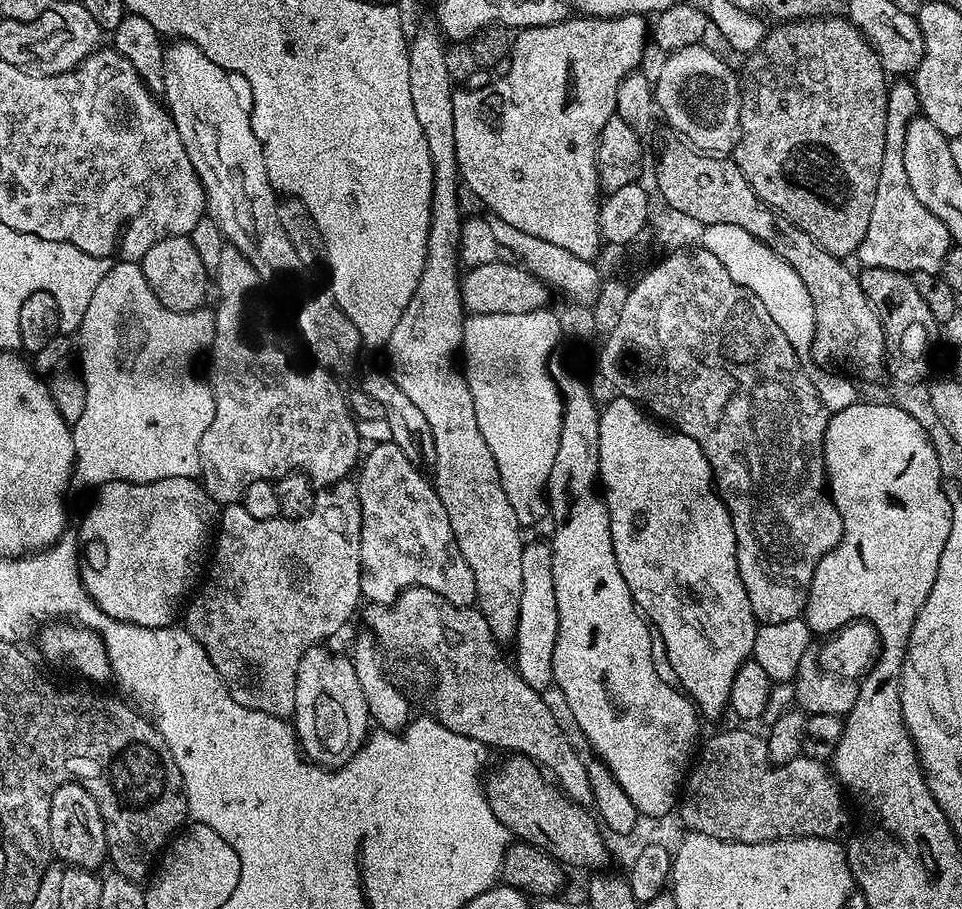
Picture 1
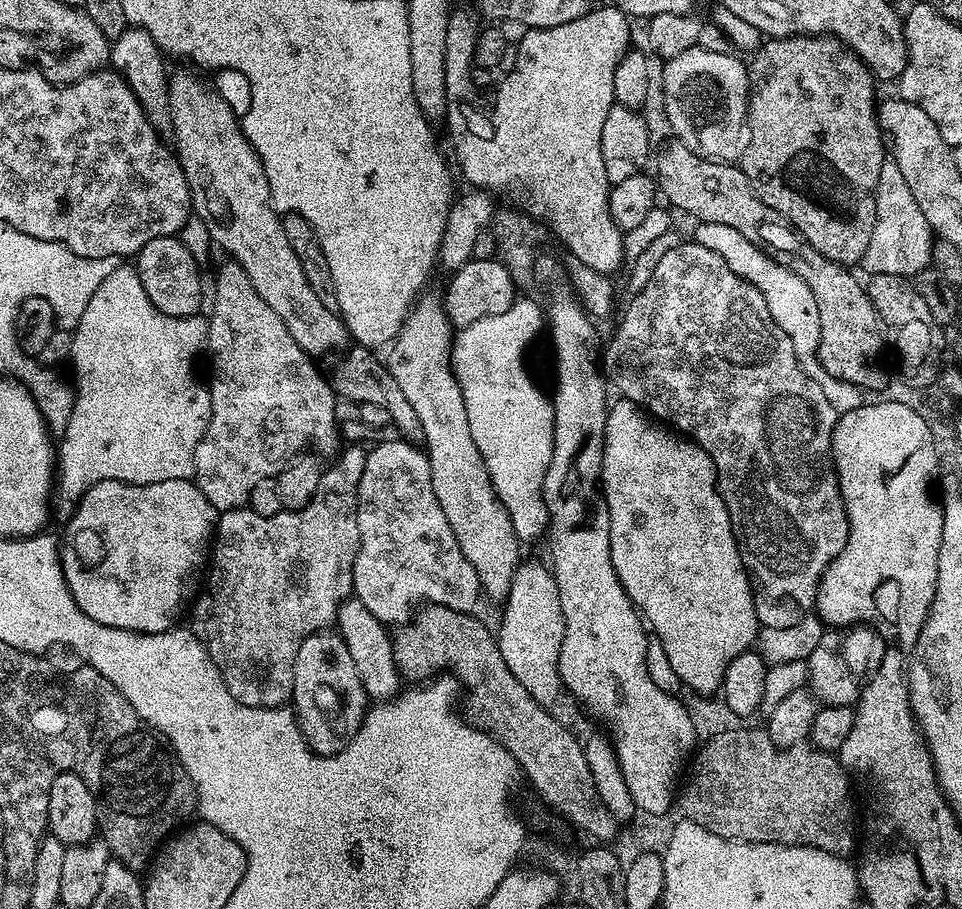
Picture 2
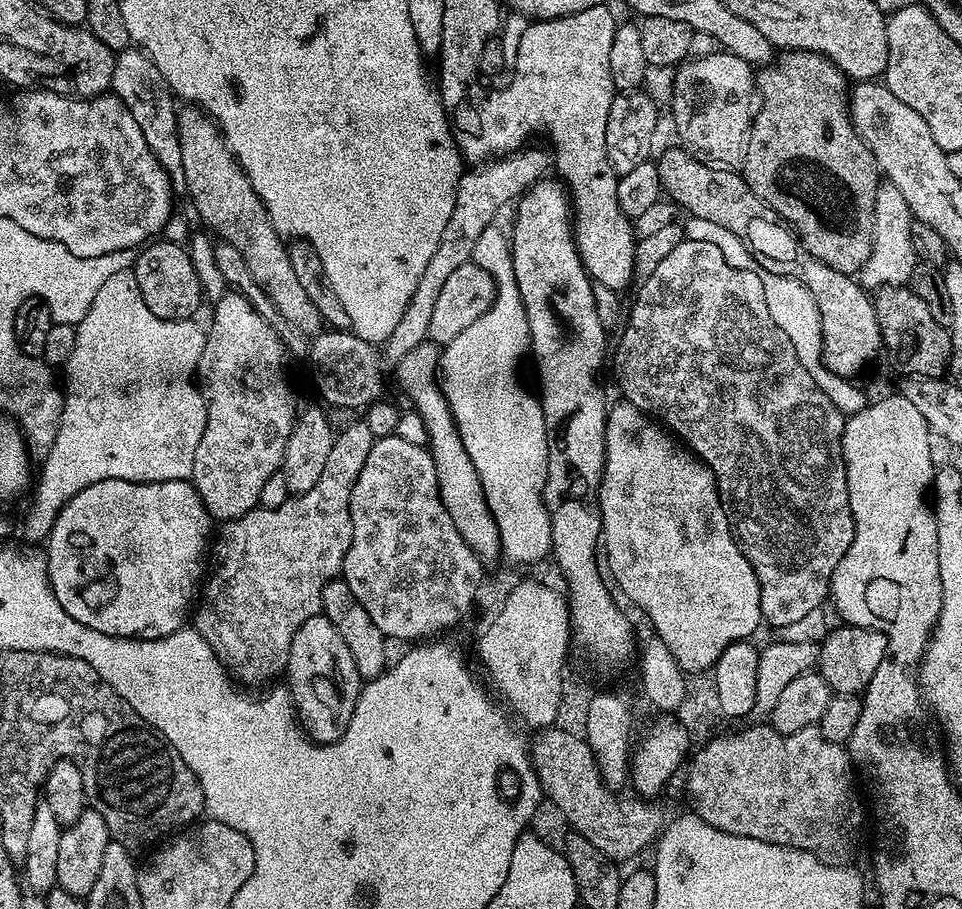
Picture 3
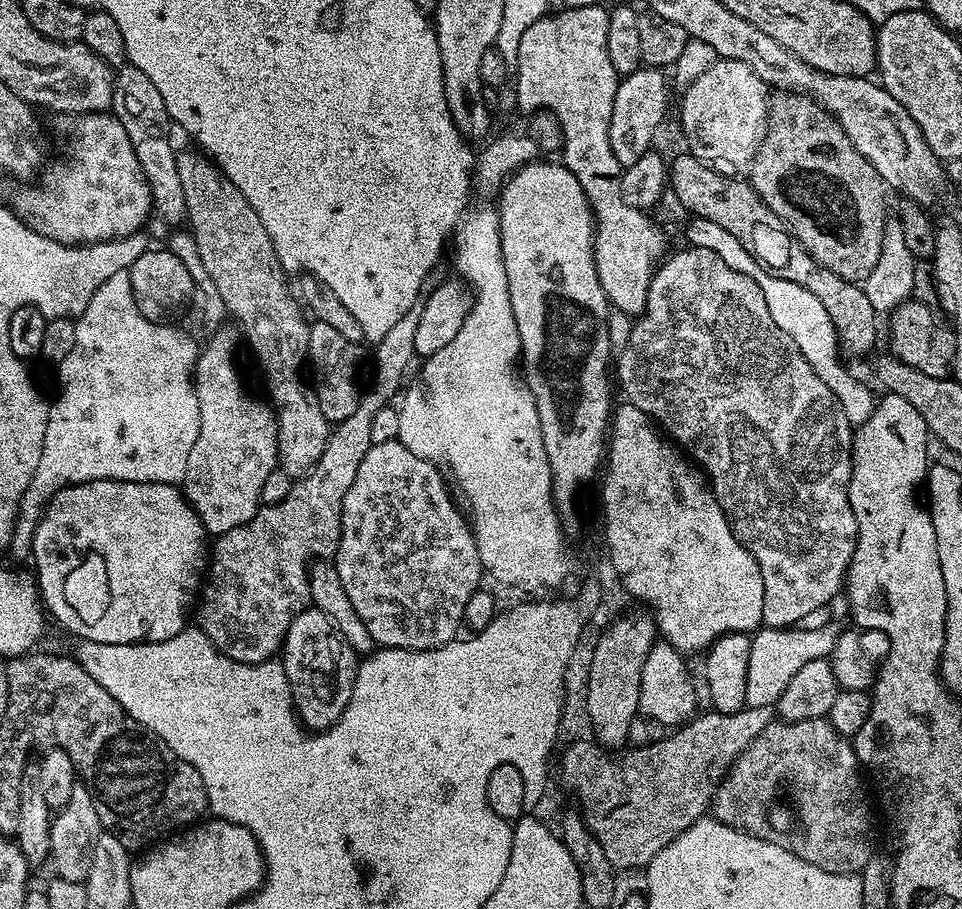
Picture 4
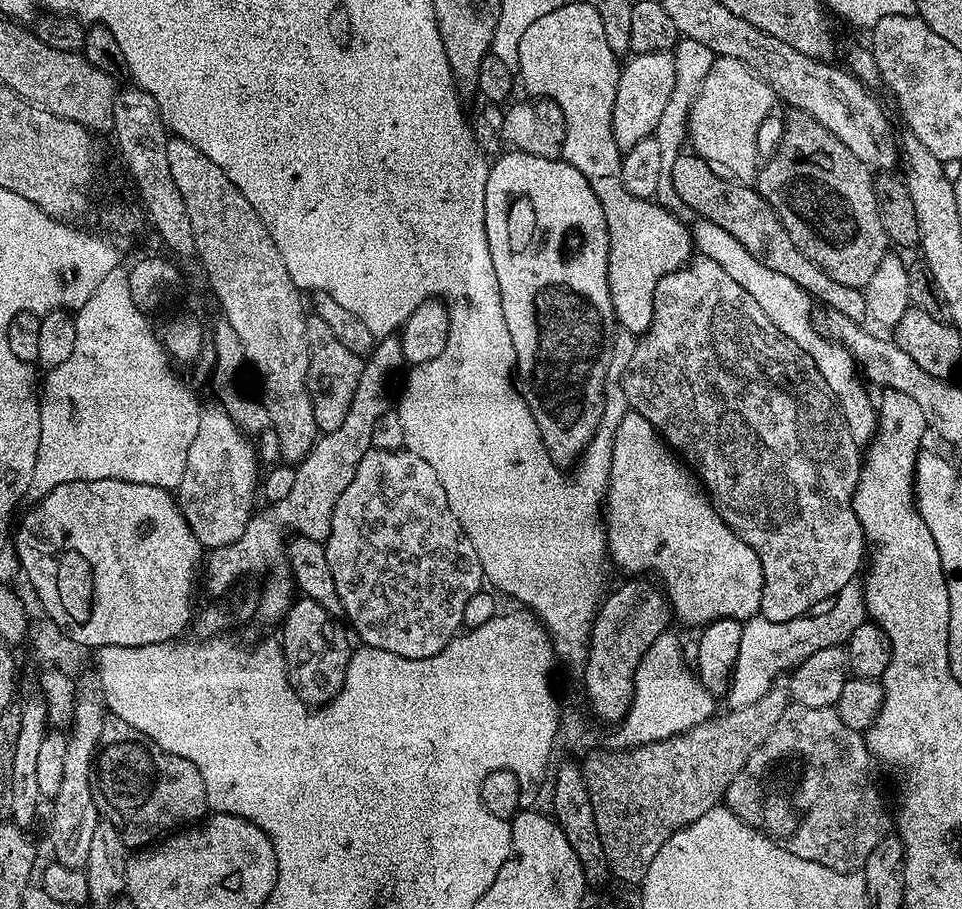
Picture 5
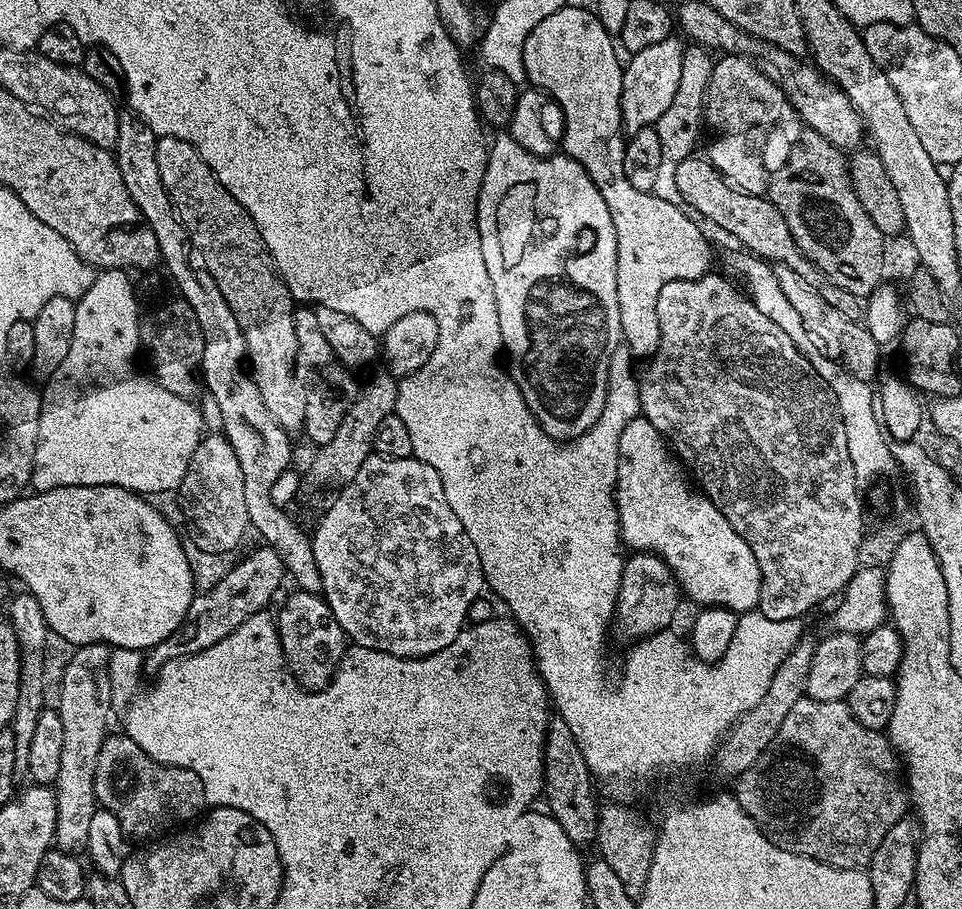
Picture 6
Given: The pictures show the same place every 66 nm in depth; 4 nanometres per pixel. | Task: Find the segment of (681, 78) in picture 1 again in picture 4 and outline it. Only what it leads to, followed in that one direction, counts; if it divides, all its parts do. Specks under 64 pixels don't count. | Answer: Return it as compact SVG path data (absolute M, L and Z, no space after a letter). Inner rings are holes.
M718 58L710 70L698 74L698 78L694 78L683 92L678 125L687 151L709 166L719 166L724 170L747 169L768 118L768 85L743 62Z

